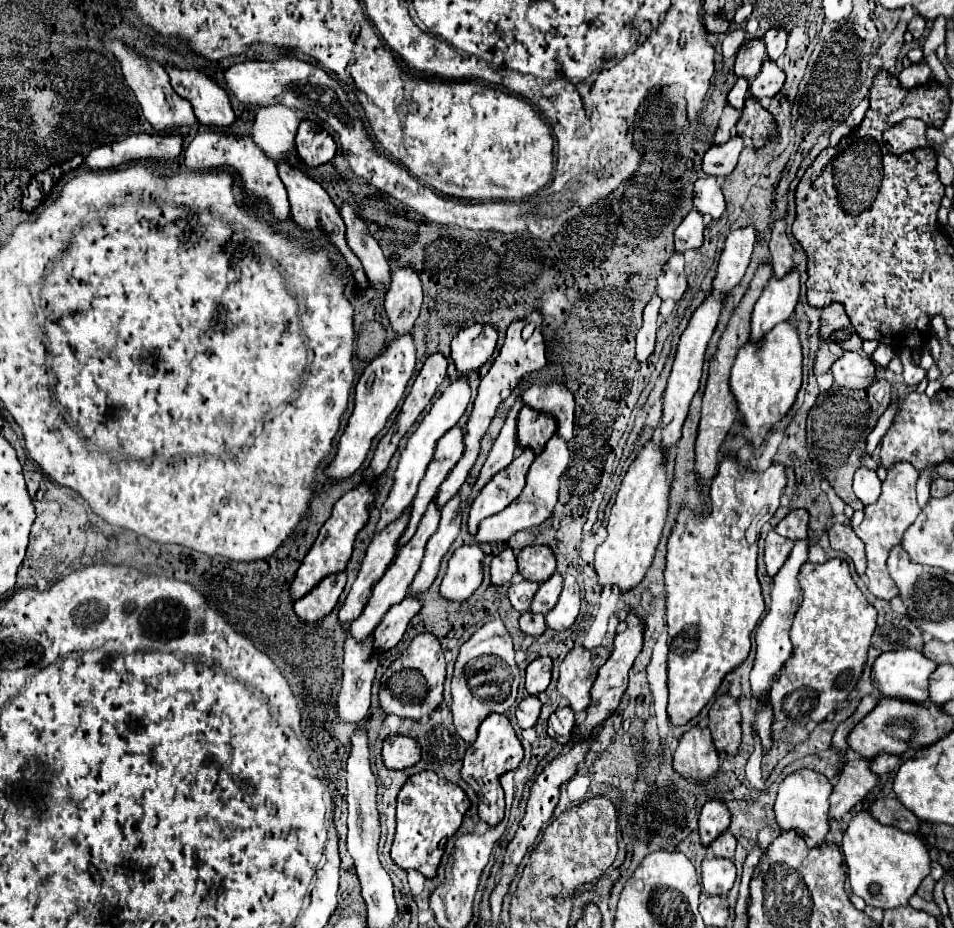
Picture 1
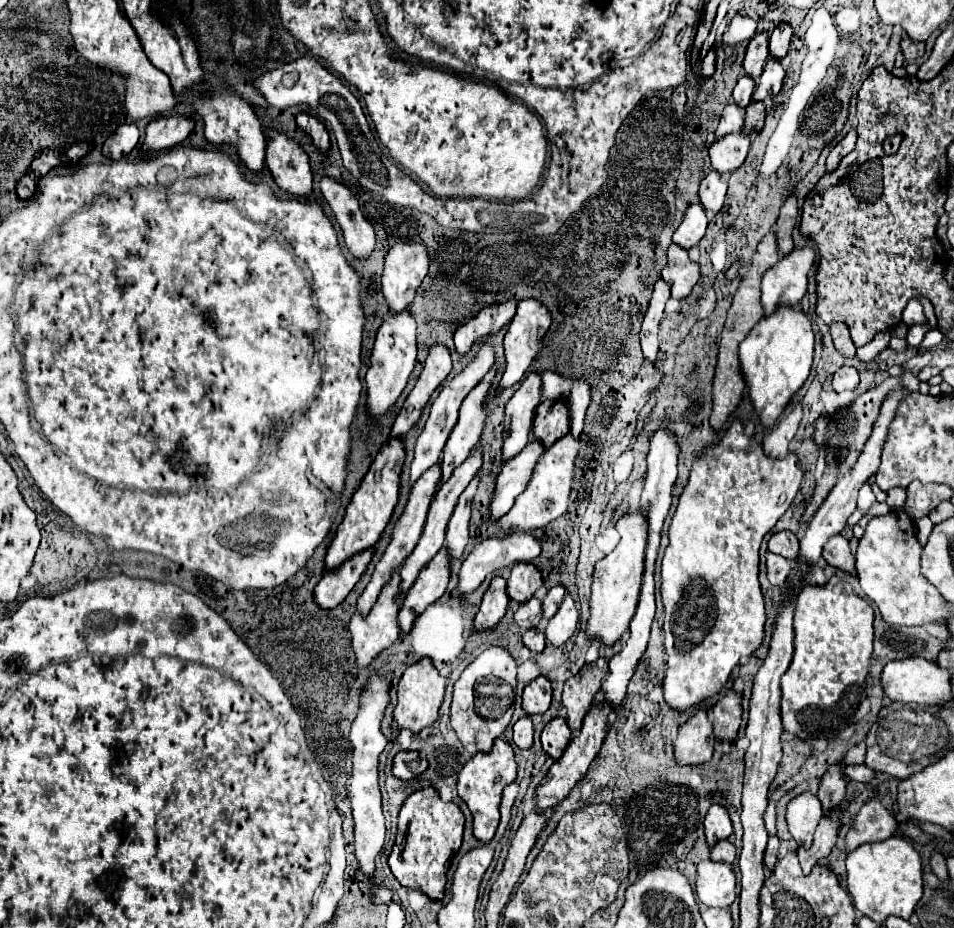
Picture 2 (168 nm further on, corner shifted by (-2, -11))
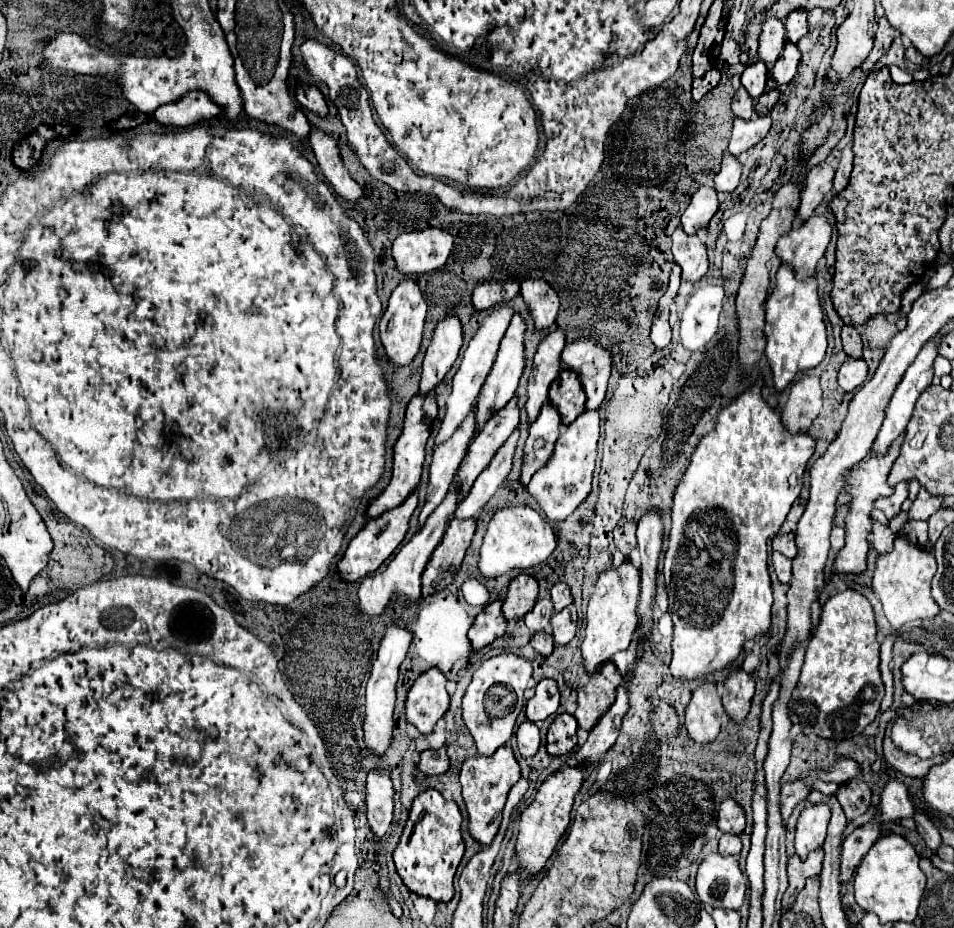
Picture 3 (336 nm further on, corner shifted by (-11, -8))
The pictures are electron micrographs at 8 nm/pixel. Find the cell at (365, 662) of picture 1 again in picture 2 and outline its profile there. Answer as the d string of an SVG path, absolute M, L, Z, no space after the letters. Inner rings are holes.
M398 568L390 574L390 582L380 590L378 600L374 602L372 610L362 616L362 614L354 614L350 620L350 634L352 634L352 646L356 652L356 662L358 666L366 668L384 648L388 648L390 644L394 644L398 640L400 628L398 628L398 612L402 608L402 590L400 590L400 576L398 576Z

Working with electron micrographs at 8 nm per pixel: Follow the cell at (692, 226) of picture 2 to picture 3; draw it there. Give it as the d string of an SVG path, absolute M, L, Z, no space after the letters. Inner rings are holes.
M699 187L691 197L689 207L681 215L681 229L687 235L695 235L699 229L707 229L717 209L719 209L719 199L717 199L715 189Z

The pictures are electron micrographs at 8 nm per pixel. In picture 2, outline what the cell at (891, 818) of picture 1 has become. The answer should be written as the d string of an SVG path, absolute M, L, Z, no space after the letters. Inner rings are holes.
M874 796L860 808L852 828L846 834L846 854L856 850L860 844L880 842L894 836L896 828L898 828L896 818Z

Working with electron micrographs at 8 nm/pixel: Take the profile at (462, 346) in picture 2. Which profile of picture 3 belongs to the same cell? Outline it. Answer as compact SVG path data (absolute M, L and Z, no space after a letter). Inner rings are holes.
M517 283L479 285L479 289L475 289L475 293L473 293L473 305L477 311L483 311L483 309L491 309L503 301L511 301L517 295L519 295Z

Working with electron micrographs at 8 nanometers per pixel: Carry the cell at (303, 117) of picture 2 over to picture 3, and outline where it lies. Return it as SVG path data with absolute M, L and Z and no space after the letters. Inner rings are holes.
M297 87L297 101L303 109L311 109L319 117L329 115L329 107L327 107L321 91L315 87Z

